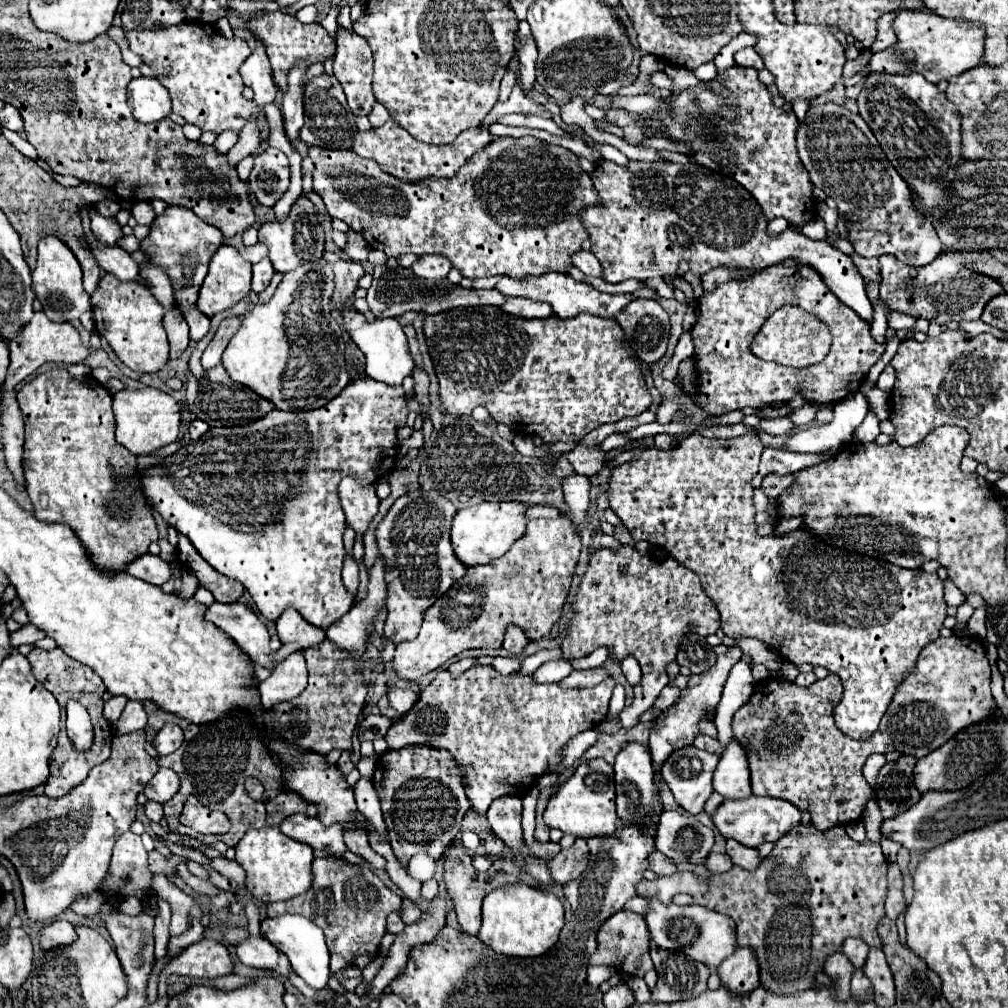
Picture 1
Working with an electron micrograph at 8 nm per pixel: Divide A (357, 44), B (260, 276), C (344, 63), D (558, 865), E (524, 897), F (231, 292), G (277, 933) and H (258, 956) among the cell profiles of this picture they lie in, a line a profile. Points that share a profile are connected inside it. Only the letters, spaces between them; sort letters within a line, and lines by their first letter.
A C
B
D
E
F
G
H

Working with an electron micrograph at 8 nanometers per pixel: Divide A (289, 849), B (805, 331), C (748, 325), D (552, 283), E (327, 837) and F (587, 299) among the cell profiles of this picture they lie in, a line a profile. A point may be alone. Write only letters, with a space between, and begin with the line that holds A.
A
B
C
D F
E

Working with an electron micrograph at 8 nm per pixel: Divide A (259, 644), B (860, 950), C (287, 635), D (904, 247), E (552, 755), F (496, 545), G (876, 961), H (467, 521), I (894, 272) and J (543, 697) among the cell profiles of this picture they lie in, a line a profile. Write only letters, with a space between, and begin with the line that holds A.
A
B
C
D
E J
F H
G
I

